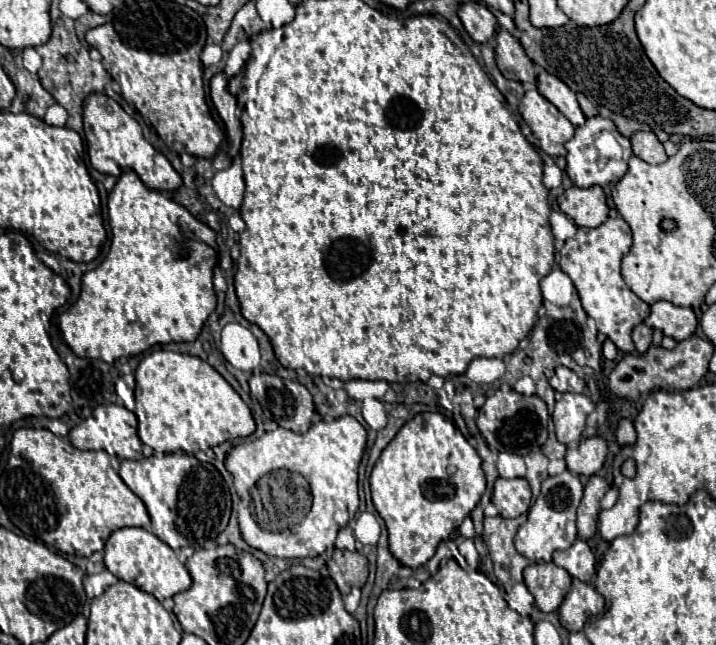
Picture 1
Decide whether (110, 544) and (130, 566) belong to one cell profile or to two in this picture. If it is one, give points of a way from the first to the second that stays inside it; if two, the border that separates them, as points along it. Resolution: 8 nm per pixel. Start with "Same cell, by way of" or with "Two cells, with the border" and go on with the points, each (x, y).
Same cell, by way of (113, 554), (129, 562)

